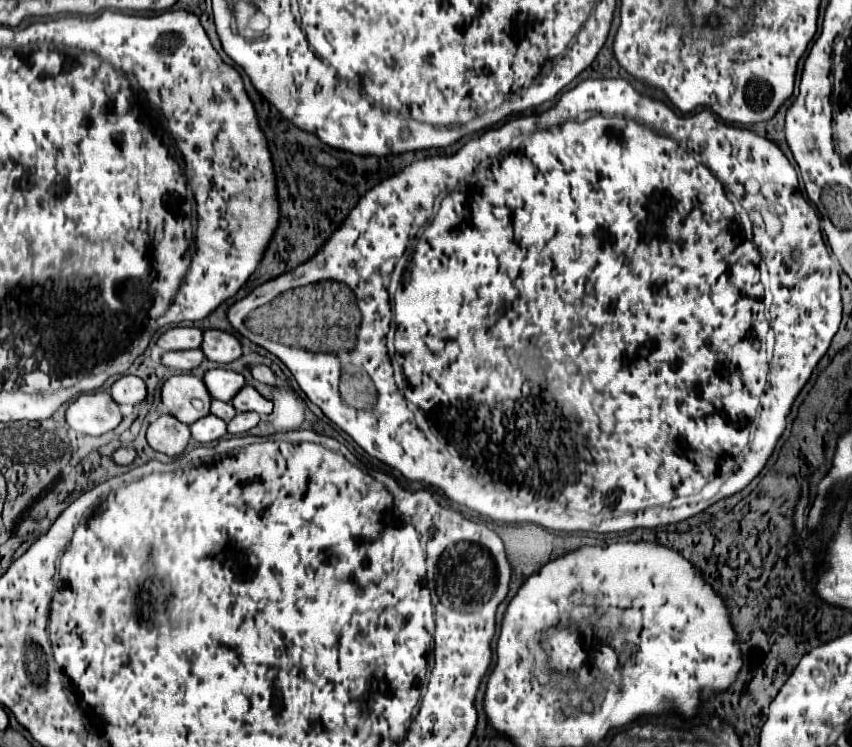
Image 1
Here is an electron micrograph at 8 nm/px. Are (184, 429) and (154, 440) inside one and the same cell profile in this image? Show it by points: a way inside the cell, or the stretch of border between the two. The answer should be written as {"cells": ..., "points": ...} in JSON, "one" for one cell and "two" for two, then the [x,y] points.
{"cells":"one","points":[[170,443]]}

